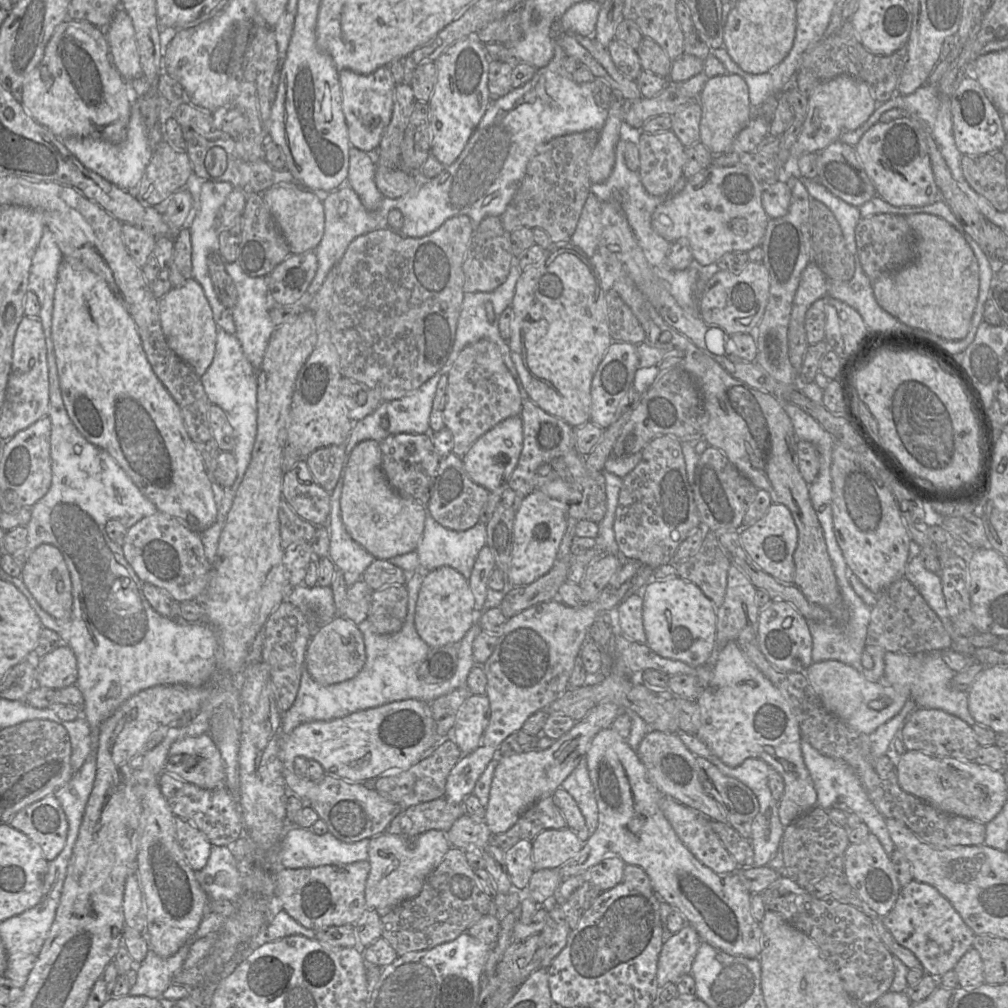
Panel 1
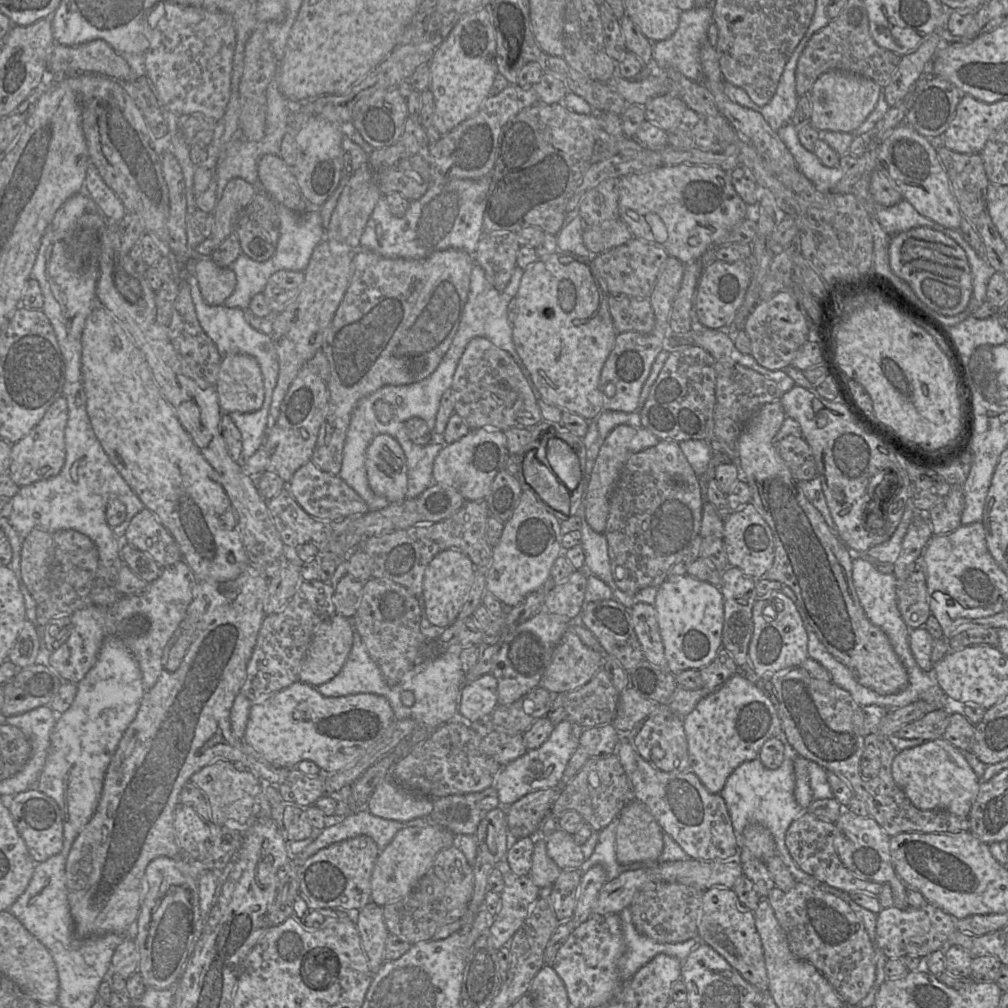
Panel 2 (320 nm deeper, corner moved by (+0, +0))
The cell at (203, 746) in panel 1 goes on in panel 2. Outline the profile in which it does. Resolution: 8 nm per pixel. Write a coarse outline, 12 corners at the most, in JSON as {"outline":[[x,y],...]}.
{"outline":[[215,760],[190,782],[213,823],[241,829],[257,816],[263,781]]}

